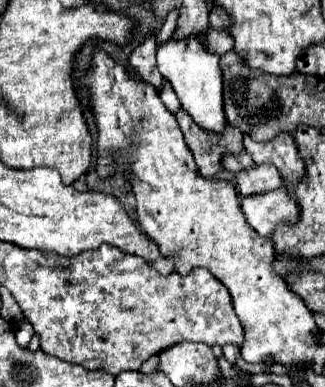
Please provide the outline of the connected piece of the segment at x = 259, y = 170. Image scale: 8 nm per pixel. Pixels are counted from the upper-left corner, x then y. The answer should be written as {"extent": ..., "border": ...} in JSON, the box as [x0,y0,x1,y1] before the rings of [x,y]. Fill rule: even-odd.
{"extent":[236,163,282,197],"border":[[[262,163],[256,169],[248,169],[248,173],[238,173],[236,177],[236,189],[240,197],[250,197],[250,195],[260,195],[266,191],[274,191],[282,187],[280,173],[274,165]]]}

